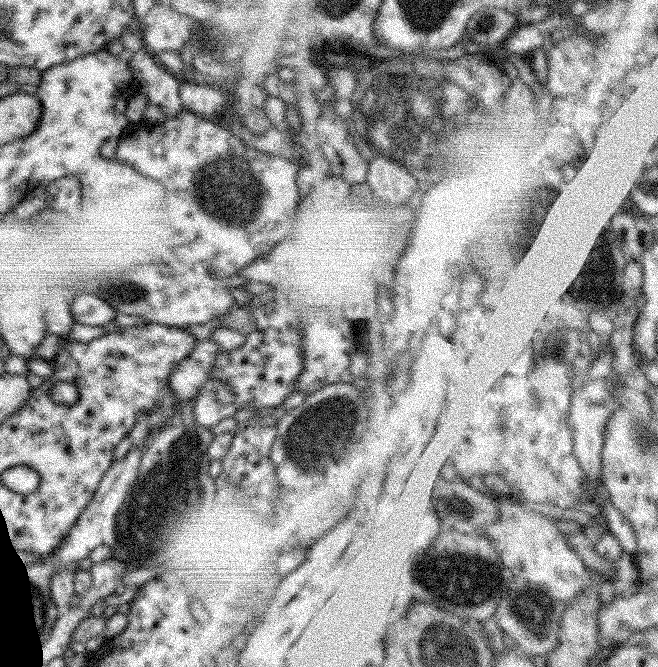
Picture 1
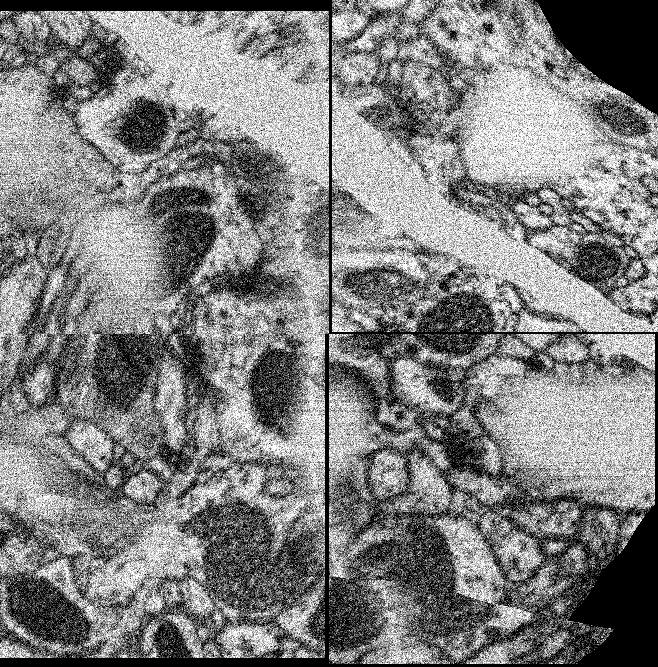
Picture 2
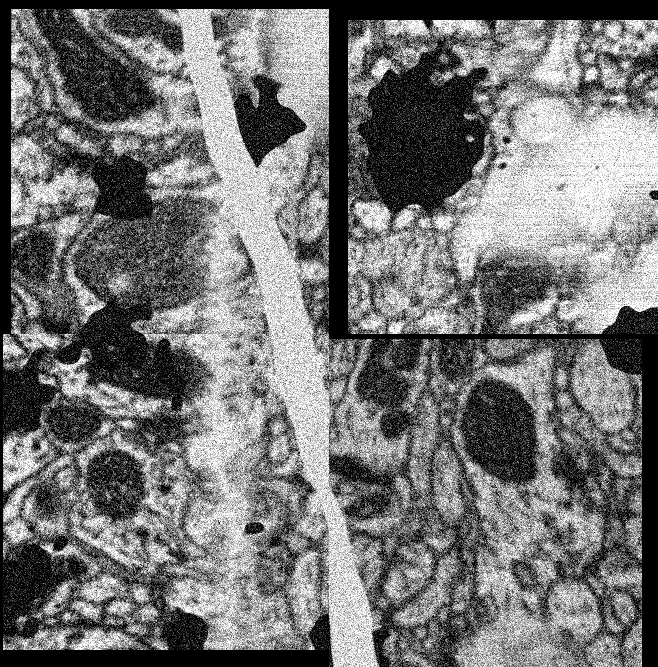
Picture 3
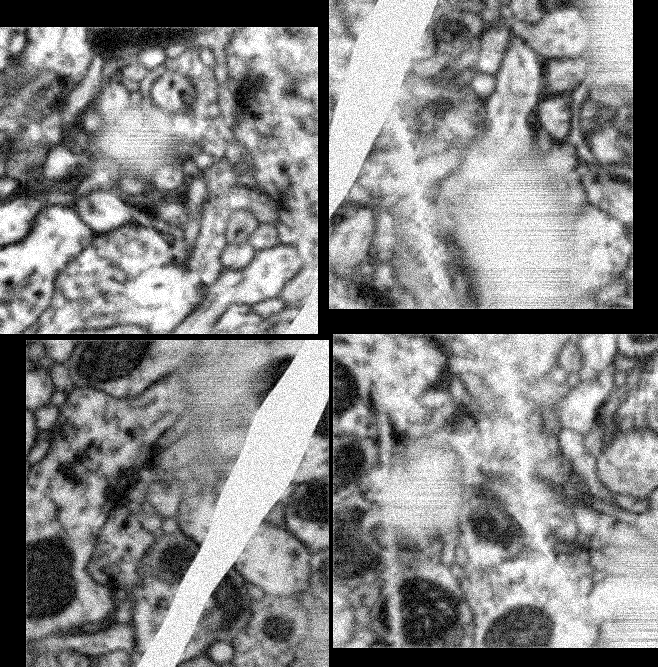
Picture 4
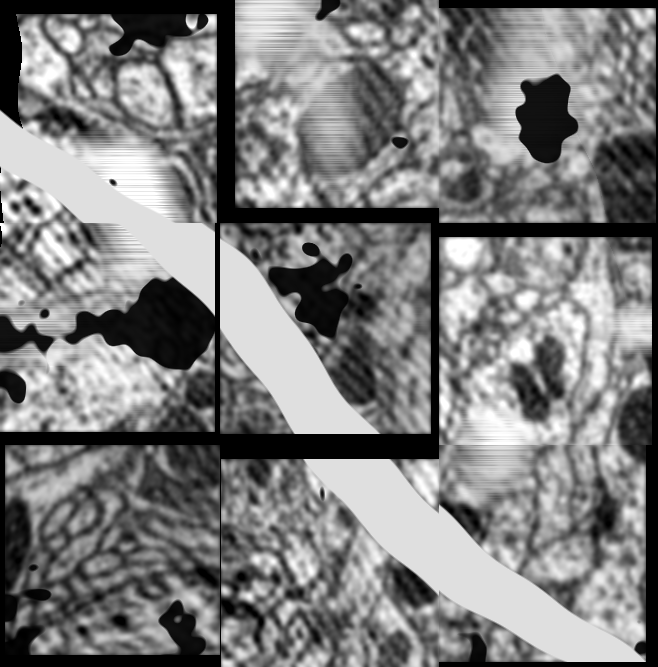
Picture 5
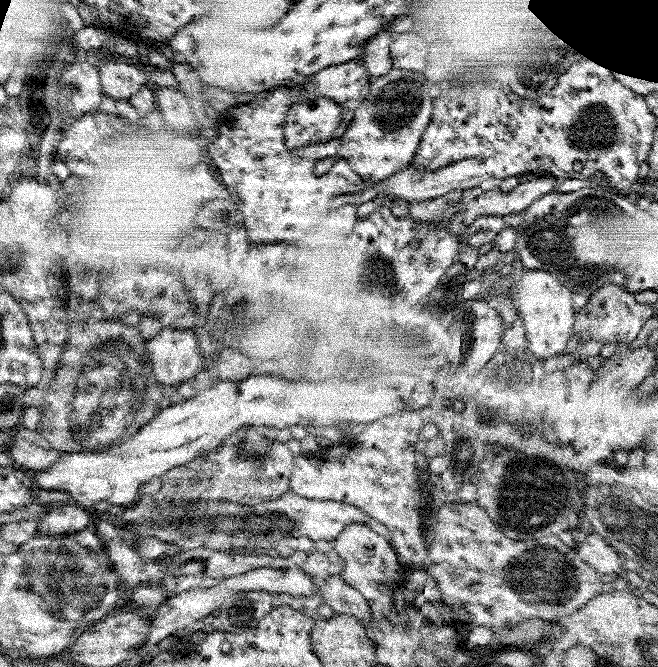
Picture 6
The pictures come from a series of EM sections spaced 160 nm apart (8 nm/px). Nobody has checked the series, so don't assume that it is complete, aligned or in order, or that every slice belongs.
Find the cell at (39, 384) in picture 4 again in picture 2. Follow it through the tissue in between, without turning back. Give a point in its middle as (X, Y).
(429, 491)

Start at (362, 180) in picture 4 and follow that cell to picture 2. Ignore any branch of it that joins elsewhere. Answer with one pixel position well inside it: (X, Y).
(95, 446)

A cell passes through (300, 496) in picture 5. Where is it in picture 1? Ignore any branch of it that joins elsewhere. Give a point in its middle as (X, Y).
(245, 478)

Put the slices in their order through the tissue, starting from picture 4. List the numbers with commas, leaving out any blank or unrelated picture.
4, 6, 1, 5, 3, 2

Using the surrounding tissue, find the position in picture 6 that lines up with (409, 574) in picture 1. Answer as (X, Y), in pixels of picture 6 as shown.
(542, 462)

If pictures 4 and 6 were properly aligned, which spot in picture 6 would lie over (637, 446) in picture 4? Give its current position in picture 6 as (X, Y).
(345, 632)

